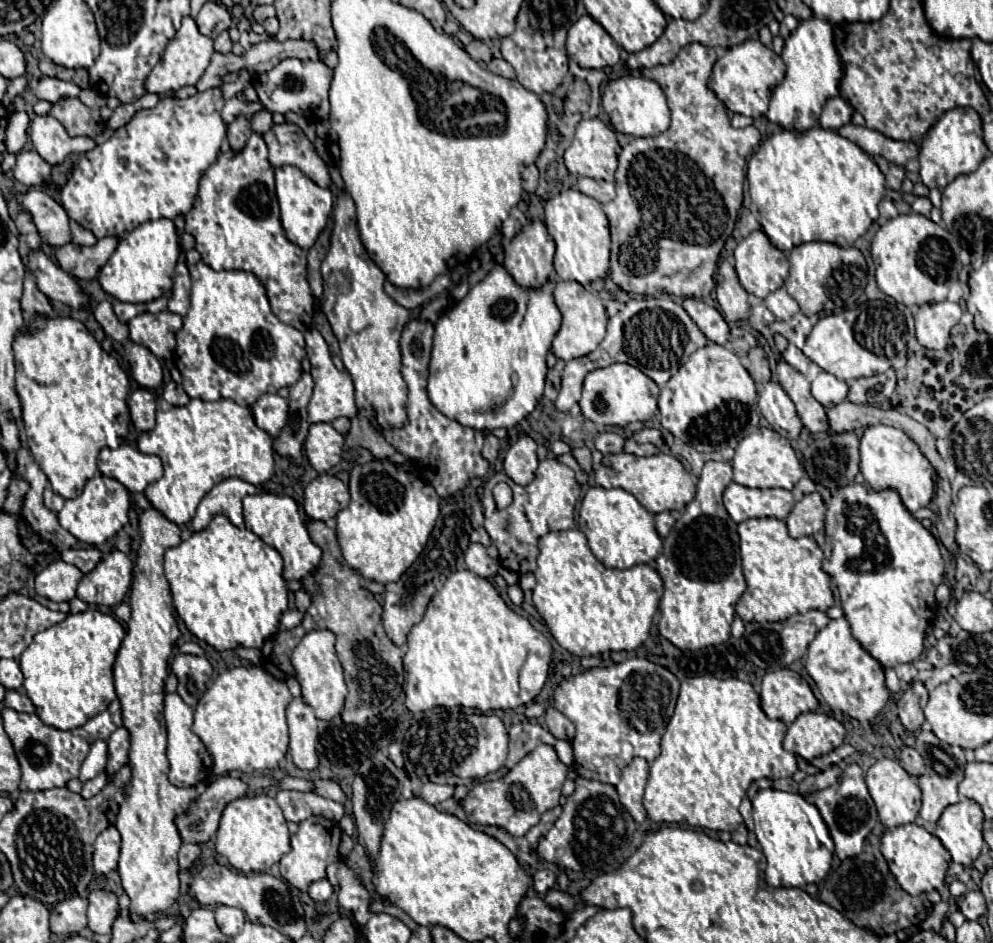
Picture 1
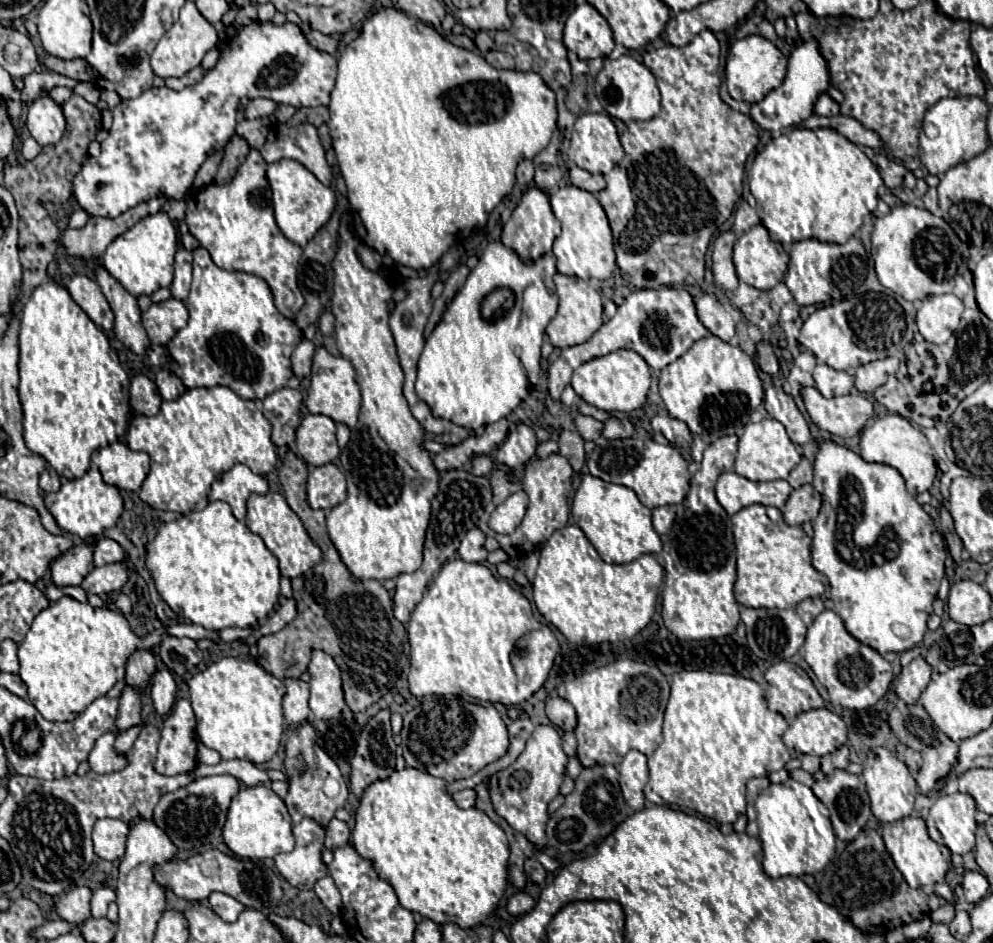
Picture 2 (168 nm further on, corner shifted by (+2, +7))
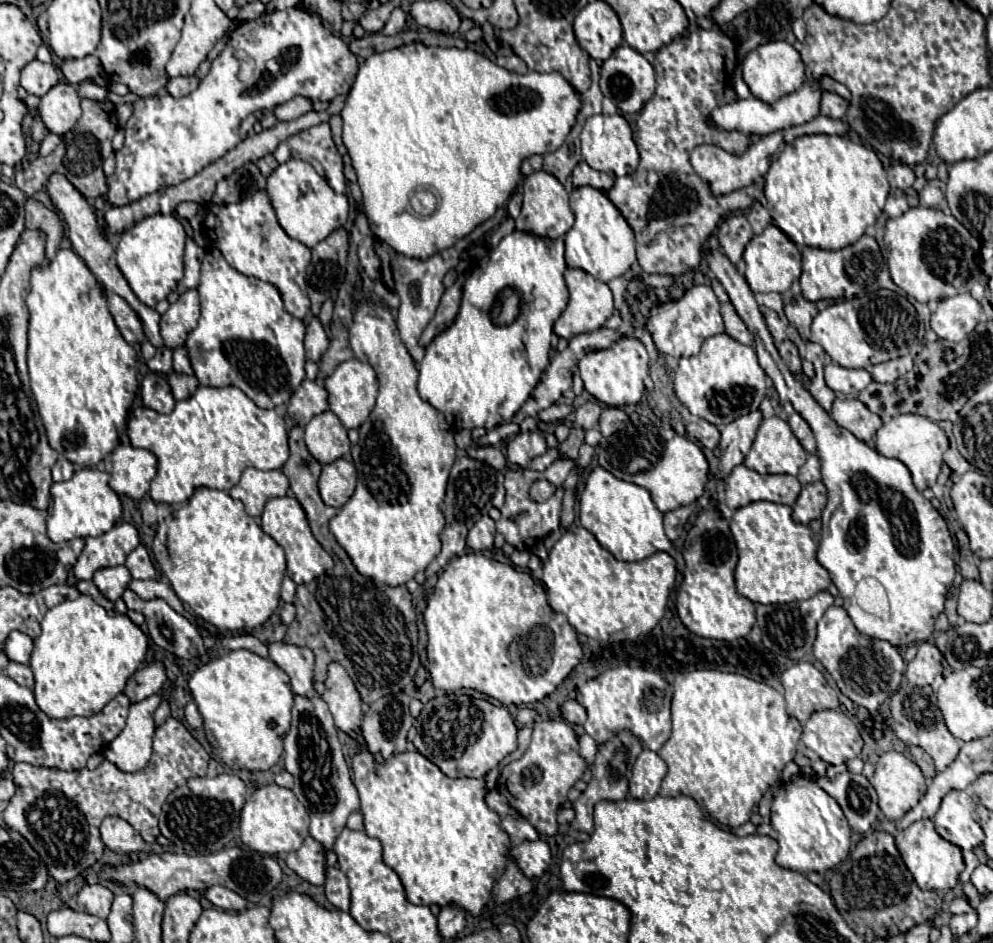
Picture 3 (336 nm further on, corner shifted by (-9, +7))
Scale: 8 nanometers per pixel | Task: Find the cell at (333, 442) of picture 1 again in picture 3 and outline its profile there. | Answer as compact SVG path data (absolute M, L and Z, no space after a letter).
M332 411L314 415L304 427L306 447L320 463L332 463L350 453L350 441L346 427Z

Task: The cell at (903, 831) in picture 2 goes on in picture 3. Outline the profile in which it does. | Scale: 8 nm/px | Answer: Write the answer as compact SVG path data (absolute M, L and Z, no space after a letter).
M922 819L912 823L906 829L900 829L896 833L896 847L908 867L908 871L914 875L914 881L920 885L920 889L932 889L932 891L948 891L954 885L958 885L958 875L964 871L964 861L960 849L952 845L950 841L942 839L934 823L930 819Z

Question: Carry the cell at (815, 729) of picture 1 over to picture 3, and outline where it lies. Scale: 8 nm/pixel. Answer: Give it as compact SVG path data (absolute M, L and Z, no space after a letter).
M816 711L810 715L804 729L818 739L814 753L830 765L842 765L862 751L860 733L852 719L842 711Z

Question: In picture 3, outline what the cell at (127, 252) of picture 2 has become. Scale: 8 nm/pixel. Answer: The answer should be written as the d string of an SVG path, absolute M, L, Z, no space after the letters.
M162 213L146 217L144 221L136 223L132 229L122 233L122 239L116 249L118 267L124 273L136 297L148 307L154 307L158 301L166 299L166 295L174 291L180 279L184 277L182 267L184 241L186 231L182 223L174 215L162 215Z

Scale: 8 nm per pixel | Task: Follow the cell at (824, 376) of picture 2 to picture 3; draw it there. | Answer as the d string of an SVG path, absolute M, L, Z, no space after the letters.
M836 363L826 365L824 379L832 391L846 393L846 395L860 393L872 381L872 377L866 369L846 369L846 367L840 367Z

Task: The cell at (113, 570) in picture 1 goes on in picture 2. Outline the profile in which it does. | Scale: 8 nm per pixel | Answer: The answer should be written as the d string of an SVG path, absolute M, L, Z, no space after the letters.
M111 563L103 567L95 567L81 583L87 593L103 595L119 591L127 583L127 569L121 563Z

